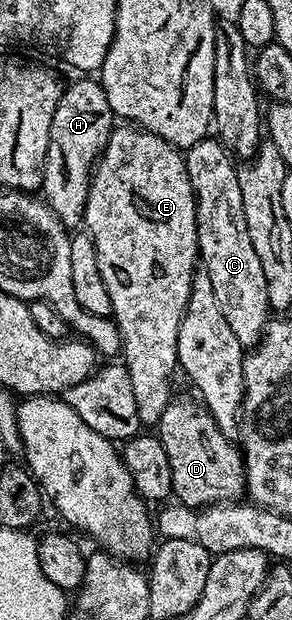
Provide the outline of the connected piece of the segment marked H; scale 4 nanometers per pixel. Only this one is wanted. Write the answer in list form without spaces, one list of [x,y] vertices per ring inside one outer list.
[[[79,77],[76,83],[67,83],[57,101],[53,121],[49,125],[49,141],[43,162],[41,195],[51,212],[64,227],[75,229],[89,211],[87,198],[91,196],[91,173],[103,154],[117,117],[111,111],[109,97],[105,97],[102,82],[95,77]]]

